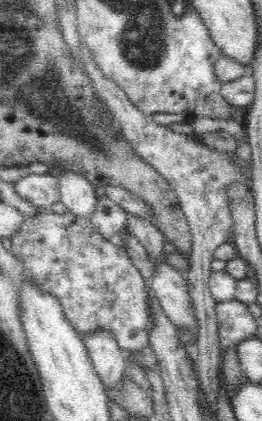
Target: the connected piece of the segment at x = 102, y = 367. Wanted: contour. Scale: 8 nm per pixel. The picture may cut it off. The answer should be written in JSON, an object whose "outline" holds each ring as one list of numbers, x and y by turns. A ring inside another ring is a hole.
{"outline":[[110,330,87,332,82,338,89,359,106,388,117,390,122,386,122,378,127,362,121,355,122,348]]}

